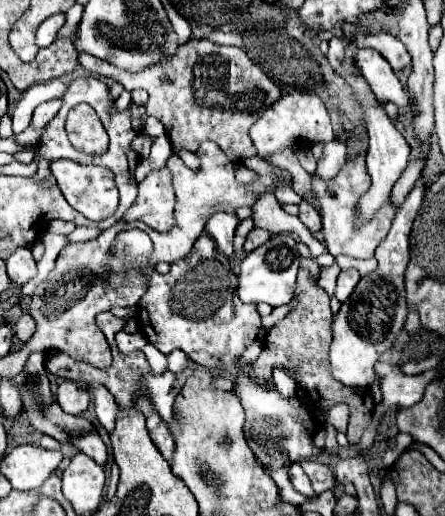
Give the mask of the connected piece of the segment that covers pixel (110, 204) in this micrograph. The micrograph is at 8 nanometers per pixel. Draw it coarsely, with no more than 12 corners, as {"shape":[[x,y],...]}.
{"shape":[[51,163],[63,197],[89,219],[117,209],[113,175],[101,165]]}

